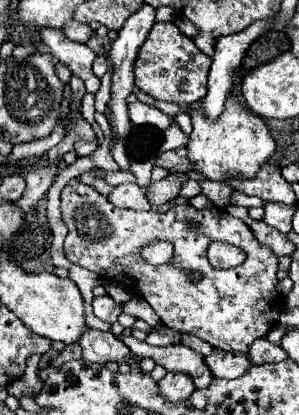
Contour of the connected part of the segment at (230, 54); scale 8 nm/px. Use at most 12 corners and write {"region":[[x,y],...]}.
{"region":[[274,18],[244,32],[220,36],[208,74],[208,94],[198,102],[218,118],[234,86],[234,68],[248,46],[270,30]]}

